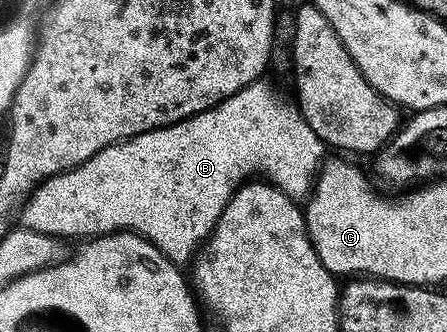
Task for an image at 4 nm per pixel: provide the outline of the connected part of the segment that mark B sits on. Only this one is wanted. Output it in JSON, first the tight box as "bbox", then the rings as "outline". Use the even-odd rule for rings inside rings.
{"bbox":[20,79,328,267],"outline":[[[259,79],[253,81],[248,87],[244,87],[236,95],[224,99],[218,105],[213,105],[208,111],[200,111],[196,115],[192,115],[175,125],[153,129],[147,133],[129,137],[127,141],[118,141],[114,145],[109,145],[100,151],[96,151],[96,155],[92,155],[92,159],[80,163],[75,169],[57,173],[55,177],[50,177],[47,181],[41,181],[21,206],[20,225],[26,229],[46,233],[49,236],[59,239],[65,239],[65,237],[89,239],[100,237],[103,233],[121,233],[123,231],[138,233],[144,239],[152,242],[169,261],[182,267],[185,266],[185,261],[190,263],[195,260],[200,246],[214,230],[214,224],[220,219],[224,207],[230,202],[234,192],[243,183],[259,177],[277,185],[283,193],[287,193],[294,201],[299,203],[305,202],[313,190],[318,170],[327,156],[327,154],[325,155],[326,152],[328,152],[327,146],[318,138],[316,131],[312,131],[312,127],[308,127],[308,123],[303,119],[302,112],[298,110],[297,104],[293,100],[285,101],[284,98],[278,97],[277,91],[266,82],[266,79]]]}

